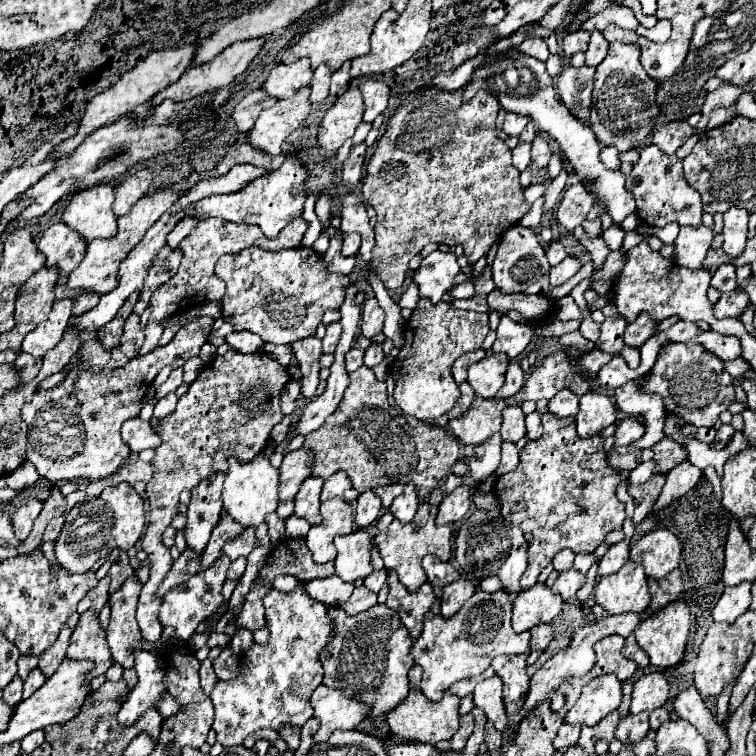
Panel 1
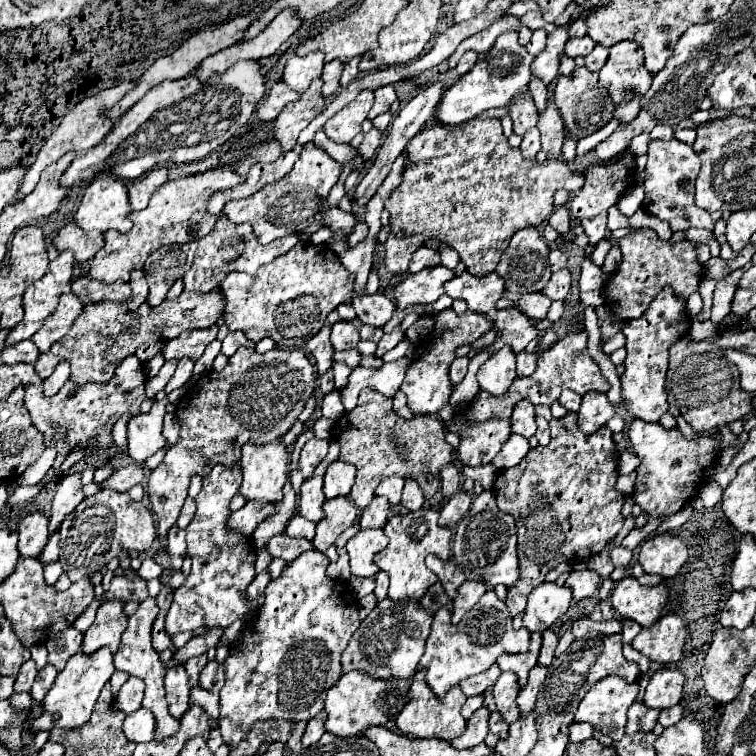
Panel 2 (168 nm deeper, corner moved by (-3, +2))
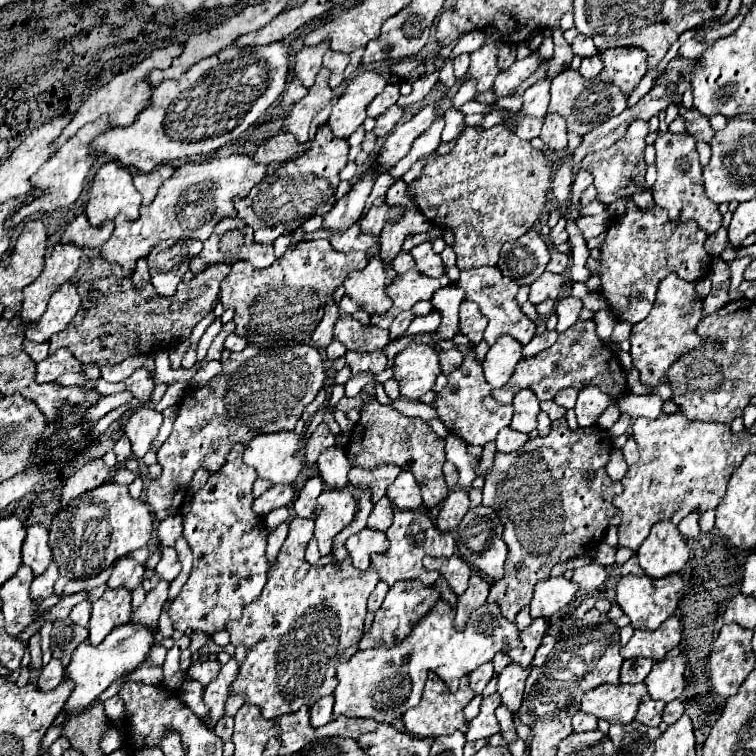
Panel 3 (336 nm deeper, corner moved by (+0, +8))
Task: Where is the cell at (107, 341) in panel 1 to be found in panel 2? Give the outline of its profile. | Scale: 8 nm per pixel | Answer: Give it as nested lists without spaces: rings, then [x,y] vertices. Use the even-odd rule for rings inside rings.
[[[133,271],[129,285],[131,285],[131,291],[133,291],[133,293],[131,293],[131,297],[127,299],[127,303],[129,303],[129,309],[133,311],[133,309],[137,309],[141,303],[145,303],[145,299],[147,299],[149,287],[147,287],[145,273],[143,273],[143,271]]]

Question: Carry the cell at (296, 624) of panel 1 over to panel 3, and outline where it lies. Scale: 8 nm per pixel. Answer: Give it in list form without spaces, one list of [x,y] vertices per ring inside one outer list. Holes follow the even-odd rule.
[[[294,517],[290,521],[288,537],[278,553],[276,565],[268,571],[268,581],[250,605],[244,607],[244,613],[238,621],[228,623],[230,643],[246,647],[246,659],[240,665],[238,677],[230,685],[230,695],[242,695],[246,703],[258,705],[264,719],[274,719],[284,713],[294,713],[302,705],[312,707],[320,697],[330,695],[336,685],[336,665],[348,661],[358,649],[356,641],[364,633],[364,615],[366,615],[366,599],[374,591],[378,579],[376,569],[358,571],[348,559],[340,565],[324,565],[314,567],[304,561],[306,543],[312,539],[314,521]]]

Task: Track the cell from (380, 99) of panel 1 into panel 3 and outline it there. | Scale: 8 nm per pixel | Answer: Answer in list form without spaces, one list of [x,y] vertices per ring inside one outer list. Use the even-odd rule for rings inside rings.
[[[388,83],[386,89],[374,97],[374,101],[368,105],[368,117],[378,117],[380,113],[384,113],[390,105],[396,103],[396,99],[400,97],[398,93],[398,85],[394,83]]]

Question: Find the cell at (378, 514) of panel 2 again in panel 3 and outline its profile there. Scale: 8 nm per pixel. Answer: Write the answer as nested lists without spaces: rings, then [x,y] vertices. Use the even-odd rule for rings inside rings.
[[[382,497],[374,505],[374,509],[372,509],[370,517],[368,517],[368,527],[370,529],[378,529],[378,531],[386,531],[388,525],[392,523],[392,513],[394,513],[394,509],[392,509],[390,499],[388,497]]]

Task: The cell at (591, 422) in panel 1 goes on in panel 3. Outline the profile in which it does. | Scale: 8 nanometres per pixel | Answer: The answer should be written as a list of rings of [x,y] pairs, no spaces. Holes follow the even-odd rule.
[[[584,387],[578,393],[576,401],[576,417],[580,427],[590,427],[596,423],[596,419],[604,413],[604,409],[610,405],[610,397],[604,395],[598,387]]]

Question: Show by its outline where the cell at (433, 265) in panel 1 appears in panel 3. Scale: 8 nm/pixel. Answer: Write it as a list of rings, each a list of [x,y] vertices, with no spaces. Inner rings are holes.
[[[410,269],[408,273],[396,277],[388,287],[386,293],[392,299],[392,309],[386,311],[384,315],[372,315],[372,325],[376,327],[386,327],[396,319],[398,313],[404,313],[408,309],[412,309],[414,303],[418,301],[430,301],[432,295],[442,289],[444,285],[448,285],[450,279],[446,275],[442,277],[428,277],[416,269]]]

